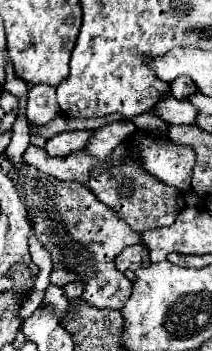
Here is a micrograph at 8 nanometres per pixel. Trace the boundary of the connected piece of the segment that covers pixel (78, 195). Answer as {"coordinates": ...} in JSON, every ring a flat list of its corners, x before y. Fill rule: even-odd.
{"coordinates":[[30,164,20,166,24,204,30,206,32,230,42,246,50,252,54,266,70,270,84,288,84,300,90,306,120,310,130,296,130,280,116,270,114,258,132,244,142,244,142,234,134,232,116,210,102,204,86,186,78,182,62,182,42,174]]}

